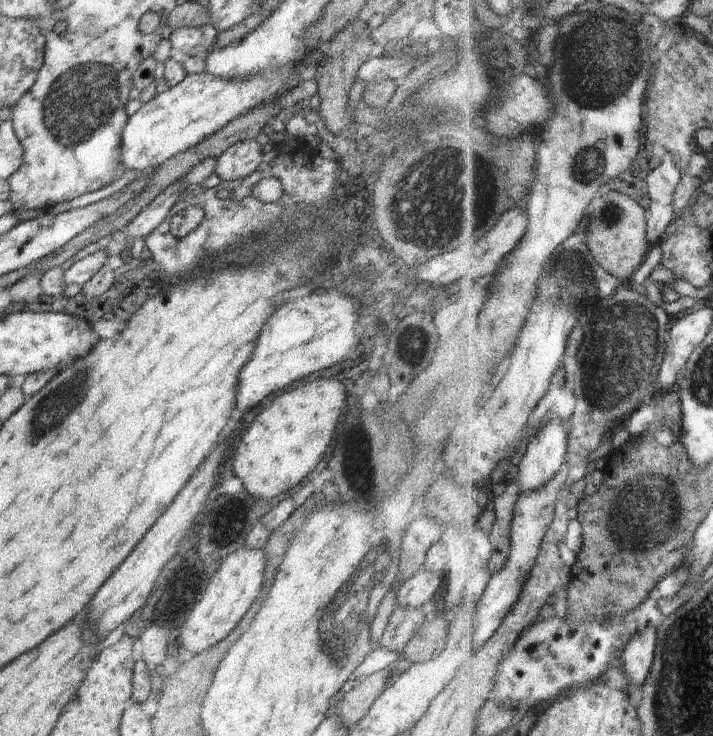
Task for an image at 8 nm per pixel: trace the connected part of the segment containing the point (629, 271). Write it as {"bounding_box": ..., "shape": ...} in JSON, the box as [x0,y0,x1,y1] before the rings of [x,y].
{"bounding_box":[588,190,648,280],"shape":[[[614,190],[604,196],[604,206],[598,212],[590,212],[590,216],[592,216],[592,224],[588,224],[590,230],[588,238],[596,260],[620,280],[632,278],[638,272],[638,268],[644,264],[648,252],[646,210],[634,198]]]}

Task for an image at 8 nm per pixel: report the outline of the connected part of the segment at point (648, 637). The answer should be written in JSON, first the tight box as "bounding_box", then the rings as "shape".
{"bounding_box":[624,630,658,686],"shape":[[[646,630],[634,644],[628,646],[624,654],[624,664],[628,670],[628,676],[636,686],[644,684],[646,678],[650,676],[650,670],[654,666],[654,656],[656,656],[656,644],[658,644],[658,630]]]}

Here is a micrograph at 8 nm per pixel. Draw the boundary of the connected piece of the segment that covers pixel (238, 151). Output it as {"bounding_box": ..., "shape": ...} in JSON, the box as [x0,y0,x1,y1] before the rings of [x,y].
{"bounding_box":[216,139,263,182],"shape":[[[255,139],[230,146],[216,160],[216,173],[222,182],[236,181],[250,176],[263,160],[262,146]]]}

